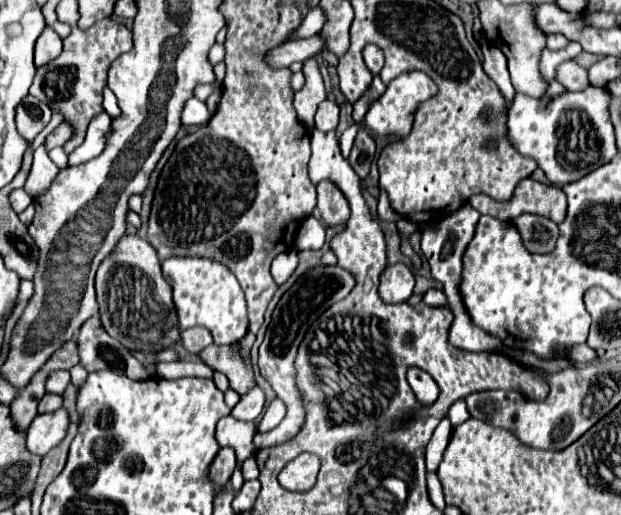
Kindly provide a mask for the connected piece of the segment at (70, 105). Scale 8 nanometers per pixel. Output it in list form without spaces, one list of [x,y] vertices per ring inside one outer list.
[[[103,19],[85,31],[78,29],[75,24],[72,27],[71,35],[67,39],[63,39],[63,53],[57,59],[53,59],[51,63],[47,63],[45,67],[37,69],[37,75],[35,75],[35,81],[29,89],[29,93],[35,95],[37,99],[45,101],[47,105],[61,109],[65,113],[65,121],[69,121],[75,127],[73,139],[65,145],[67,153],[71,153],[77,145],[81,145],[81,141],[85,139],[89,121],[97,113],[103,111],[101,91],[107,83],[107,71],[109,71],[111,63],[119,55],[131,51],[131,47],[133,47],[131,29],[127,29],[125,25],[121,25],[113,19]]]

